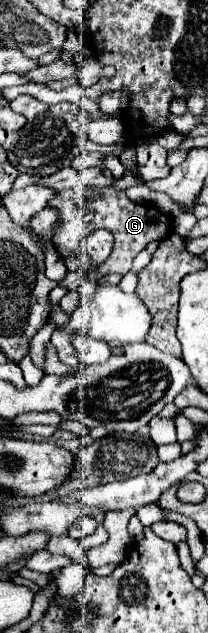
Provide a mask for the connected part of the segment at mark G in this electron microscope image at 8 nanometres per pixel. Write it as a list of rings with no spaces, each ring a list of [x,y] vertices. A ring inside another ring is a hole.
[[[102,188],[102,196],[94,200],[84,200],[84,190],[72,192],[64,190],[60,192],[50,206],[56,206],[60,212],[60,222],[56,224],[56,234],[54,234],[54,246],[56,252],[62,256],[64,264],[68,270],[84,270],[86,278],[96,282],[100,276],[106,274],[126,274],[130,272],[134,256],[138,256],[150,242],[162,242],[172,234],[172,218],[164,214],[154,202],[132,202],[126,198],[122,190],[112,190],[112,188]],[[108,202],[108,208],[106,208]],[[104,228],[114,234],[114,250],[110,258],[100,264],[100,266],[90,266],[90,258],[84,256],[80,240],[86,238],[90,232]]]

